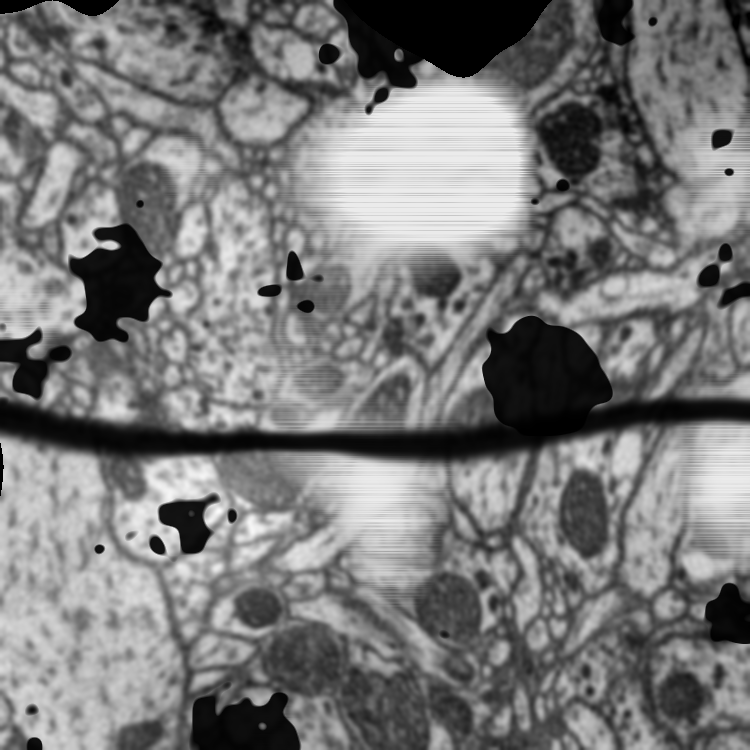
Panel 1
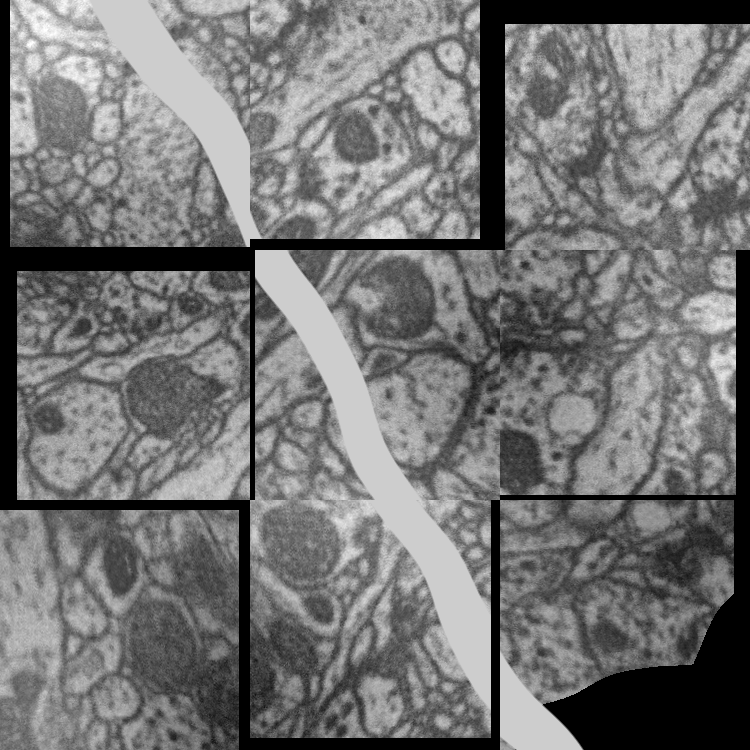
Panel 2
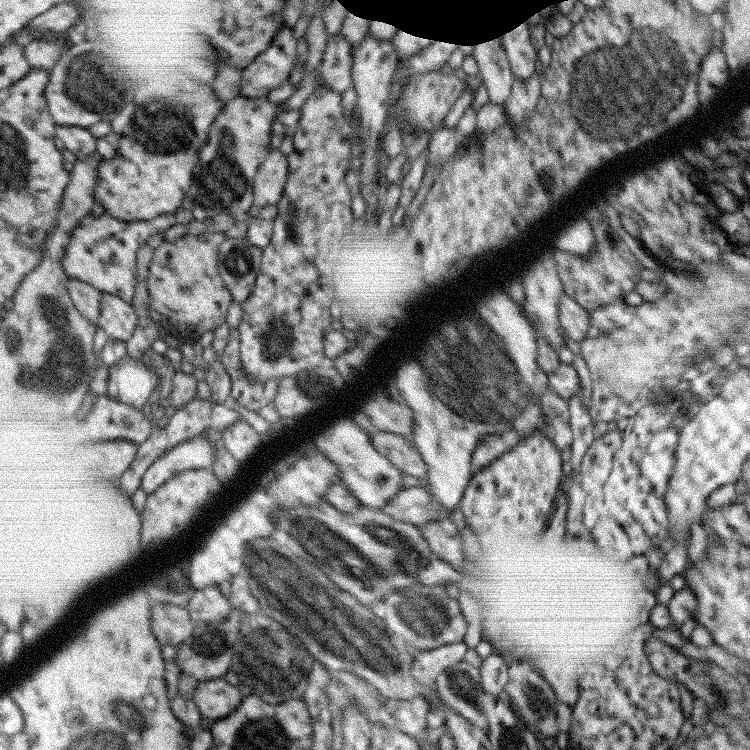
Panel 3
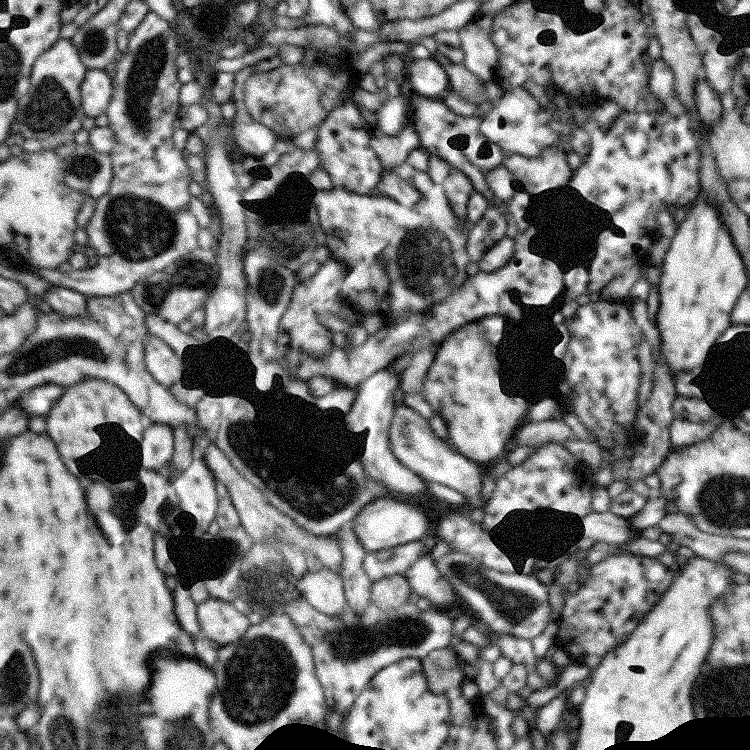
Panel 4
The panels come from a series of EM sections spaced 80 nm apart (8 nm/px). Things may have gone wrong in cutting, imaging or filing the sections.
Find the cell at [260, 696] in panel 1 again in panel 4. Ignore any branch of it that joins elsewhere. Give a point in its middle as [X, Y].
[221, 621]

